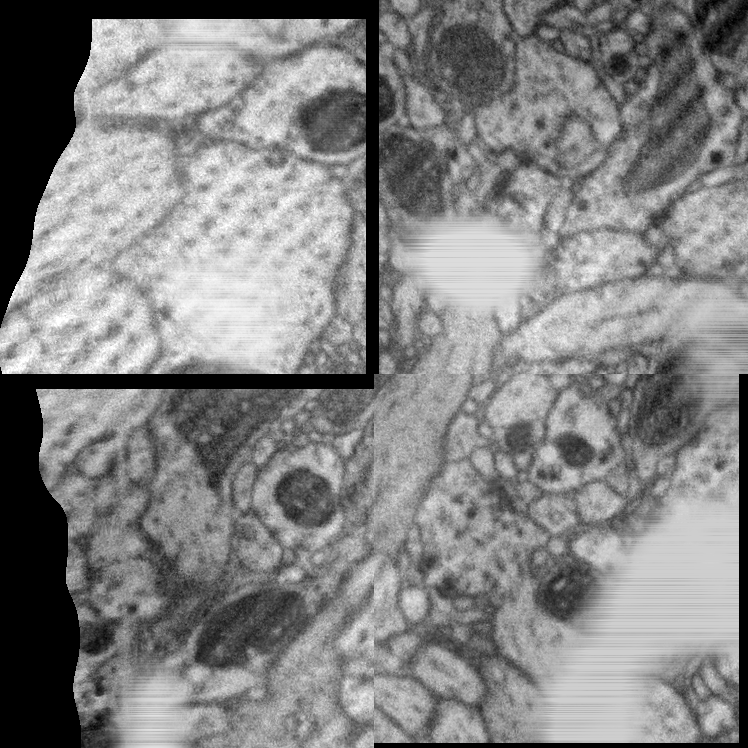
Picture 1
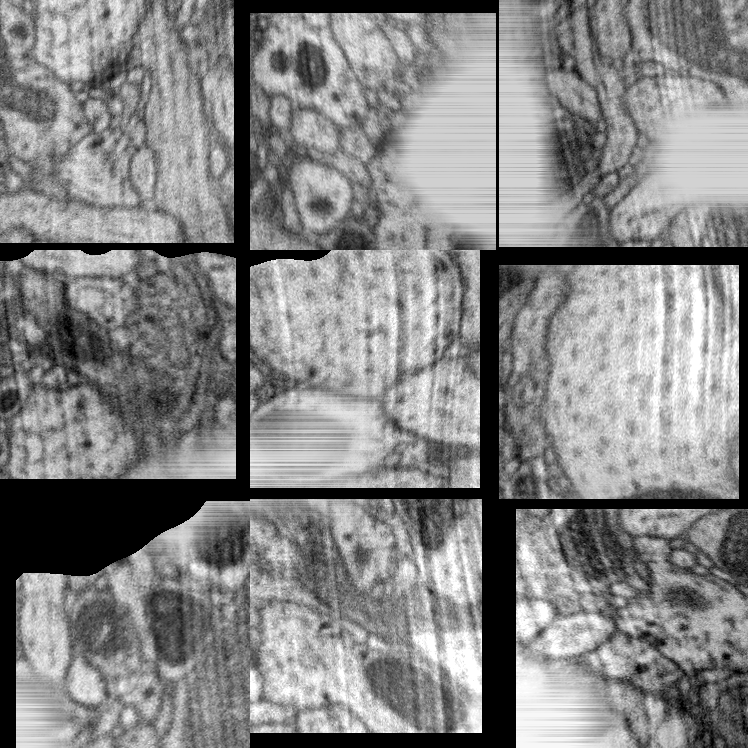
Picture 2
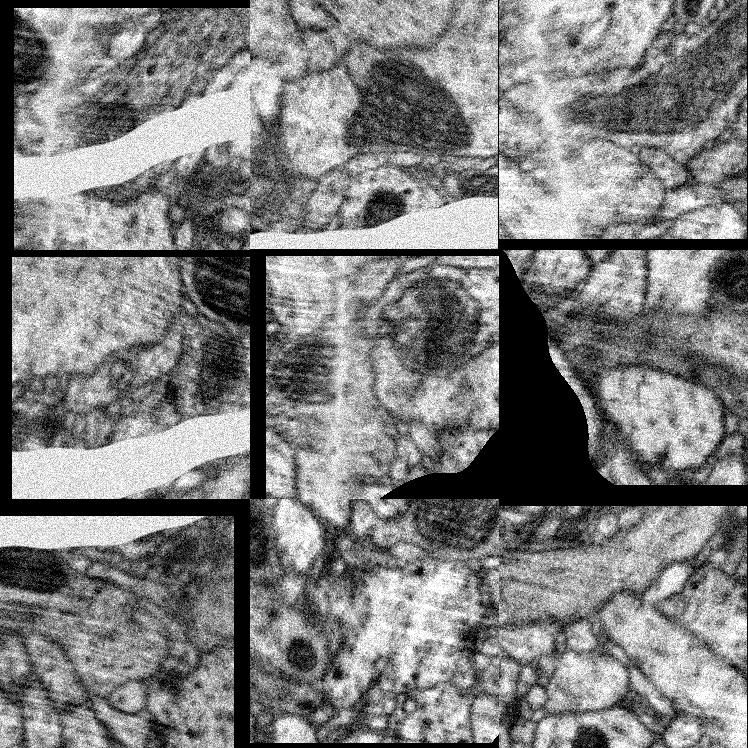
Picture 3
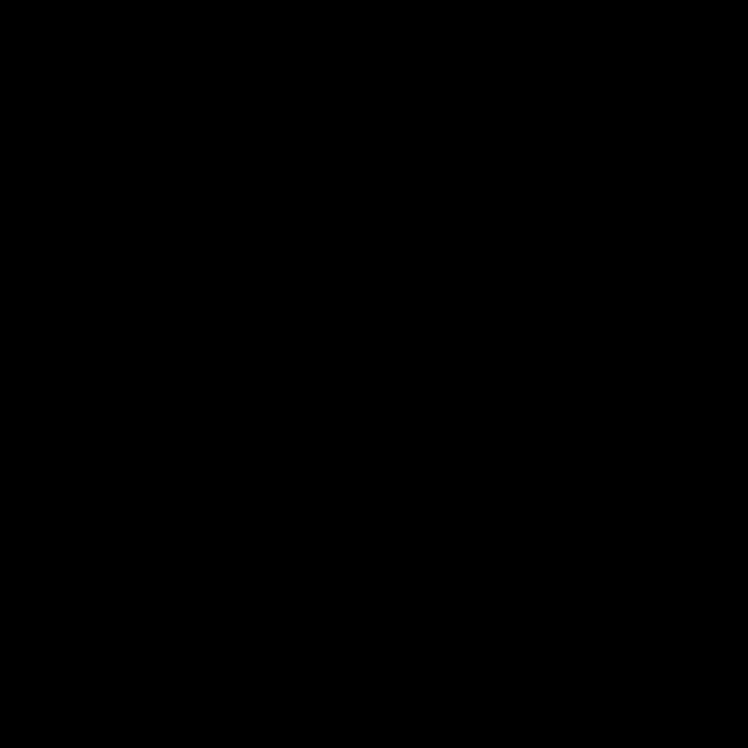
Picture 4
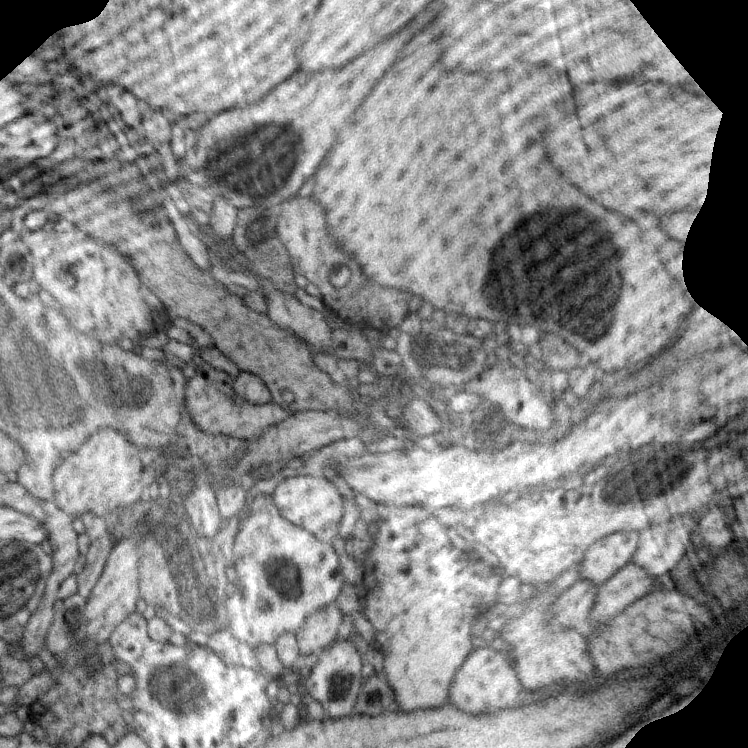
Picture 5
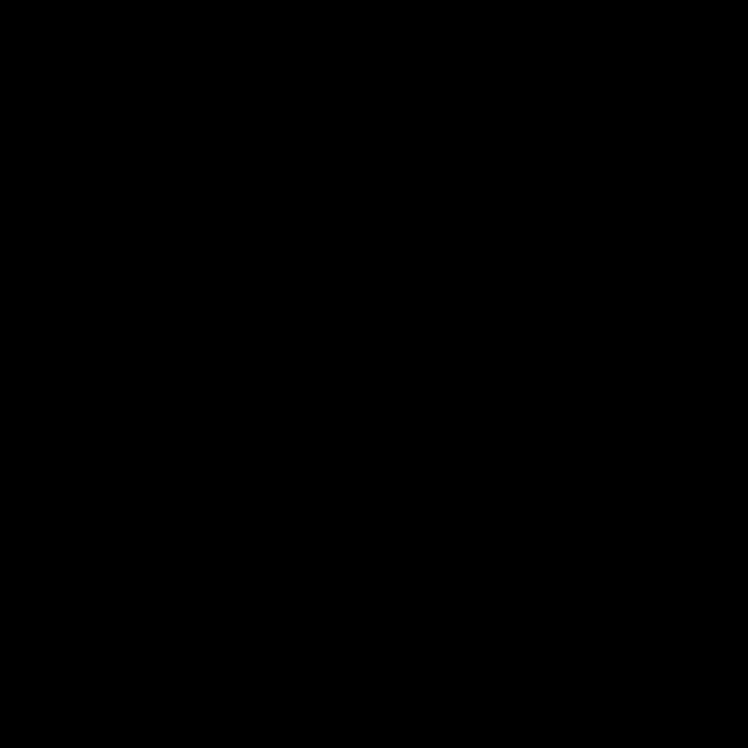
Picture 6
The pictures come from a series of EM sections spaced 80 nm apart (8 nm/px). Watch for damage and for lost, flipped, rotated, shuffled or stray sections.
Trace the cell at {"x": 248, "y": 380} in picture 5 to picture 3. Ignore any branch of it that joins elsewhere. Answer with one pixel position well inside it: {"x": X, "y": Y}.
{"x": 672, "y": 578}

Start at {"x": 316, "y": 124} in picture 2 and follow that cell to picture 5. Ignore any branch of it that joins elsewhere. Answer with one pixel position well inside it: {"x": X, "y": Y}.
{"x": 321, "y": 629}

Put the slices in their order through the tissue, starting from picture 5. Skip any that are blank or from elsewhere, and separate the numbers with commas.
5, 2, 3, 1

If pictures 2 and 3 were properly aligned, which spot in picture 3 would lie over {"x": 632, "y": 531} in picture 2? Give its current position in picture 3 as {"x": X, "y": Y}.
{"x": 304, "y": 335}

